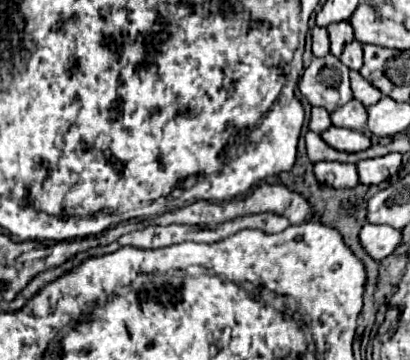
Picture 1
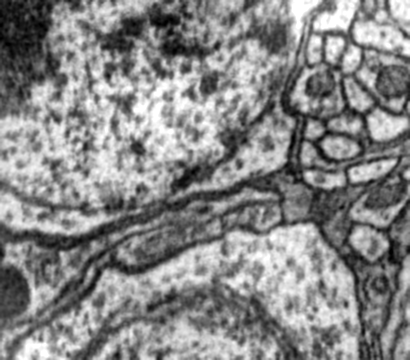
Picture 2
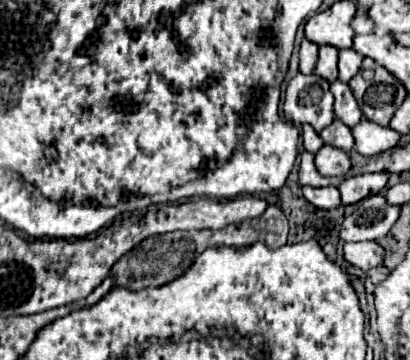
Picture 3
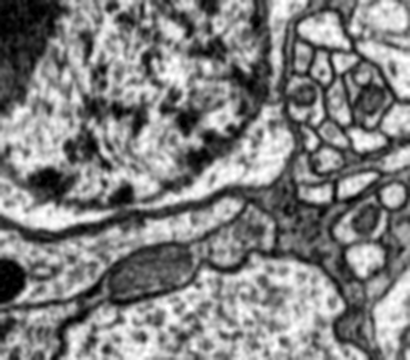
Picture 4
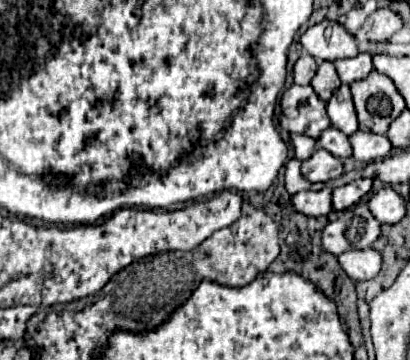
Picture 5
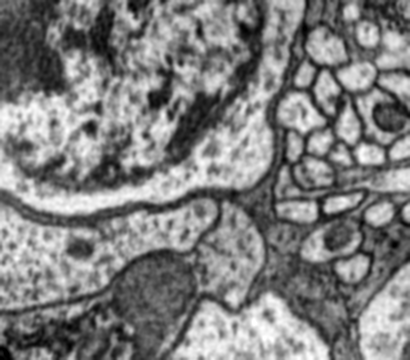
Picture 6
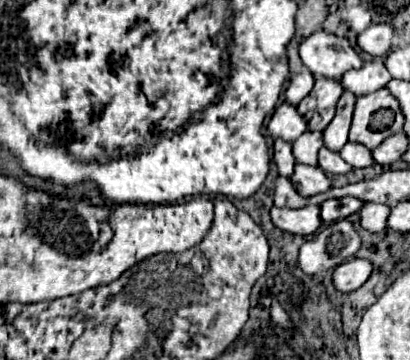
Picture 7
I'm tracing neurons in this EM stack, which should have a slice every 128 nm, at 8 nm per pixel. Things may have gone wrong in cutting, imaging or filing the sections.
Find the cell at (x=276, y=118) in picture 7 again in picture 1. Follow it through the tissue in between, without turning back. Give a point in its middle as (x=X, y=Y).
(x=325, y=84)

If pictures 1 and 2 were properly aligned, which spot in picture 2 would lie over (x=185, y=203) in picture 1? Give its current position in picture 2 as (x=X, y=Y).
(x=184, y=202)

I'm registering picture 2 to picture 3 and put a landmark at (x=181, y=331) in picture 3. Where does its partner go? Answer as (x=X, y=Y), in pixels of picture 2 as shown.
(x=174, y=328)

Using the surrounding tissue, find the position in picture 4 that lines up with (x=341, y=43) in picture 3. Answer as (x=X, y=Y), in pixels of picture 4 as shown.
(x=337, y=38)

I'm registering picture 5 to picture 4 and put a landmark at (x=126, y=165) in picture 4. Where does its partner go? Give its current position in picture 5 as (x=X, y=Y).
(x=136, y=158)

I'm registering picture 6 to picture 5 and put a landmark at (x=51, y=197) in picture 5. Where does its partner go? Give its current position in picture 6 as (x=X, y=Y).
(x=51, y=204)

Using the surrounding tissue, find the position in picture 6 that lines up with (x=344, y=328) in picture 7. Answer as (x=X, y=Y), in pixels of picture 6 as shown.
(x=342, y=328)

